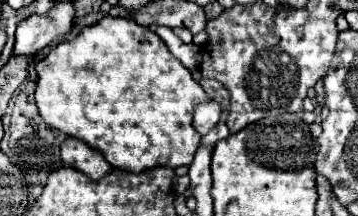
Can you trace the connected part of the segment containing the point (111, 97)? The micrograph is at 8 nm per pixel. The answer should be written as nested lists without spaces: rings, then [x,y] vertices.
[[[105,16],[103,20],[99,20],[97,24],[93,26],[87,26],[83,28],[73,40],[67,40],[67,42],[61,42],[59,46],[51,48],[51,52],[39,60],[35,64],[35,70],[37,70],[37,90],[35,90],[35,104],[39,108],[39,114],[41,118],[45,120],[45,124],[53,130],[59,130],[59,132],[65,132],[67,136],[73,136],[73,138],[79,138],[83,140],[85,144],[89,144],[93,150],[101,152],[103,158],[113,166],[113,168],[121,168],[121,170],[129,170],[129,172],[143,172],[143,170],[149,170],[149,168],[155,168],[155,166],[171,166],[171,168],[177,168],[177,166],[189,166],[193,162],[193,154],[195,150],[199,148],[199,134],[195,132],[195,128],[191,126],[191,120],[193,120],[193,110],[197,104],[201,102],[209,102],[209,94],[201,88],[201,84],[197,84],[191,76],[191,72],[169,52],[169,48],[165,46],[165,42],[149,28],[145,26],[139,26],[133,18],[113,18],[113,16]]]

